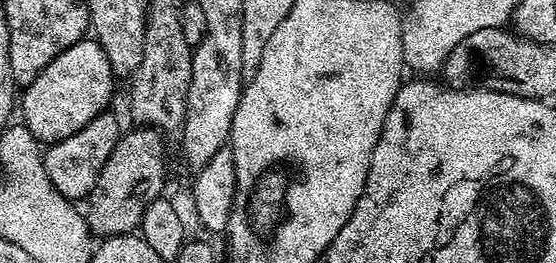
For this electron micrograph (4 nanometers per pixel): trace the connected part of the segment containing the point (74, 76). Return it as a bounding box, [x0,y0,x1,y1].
[19,39,114,143]

